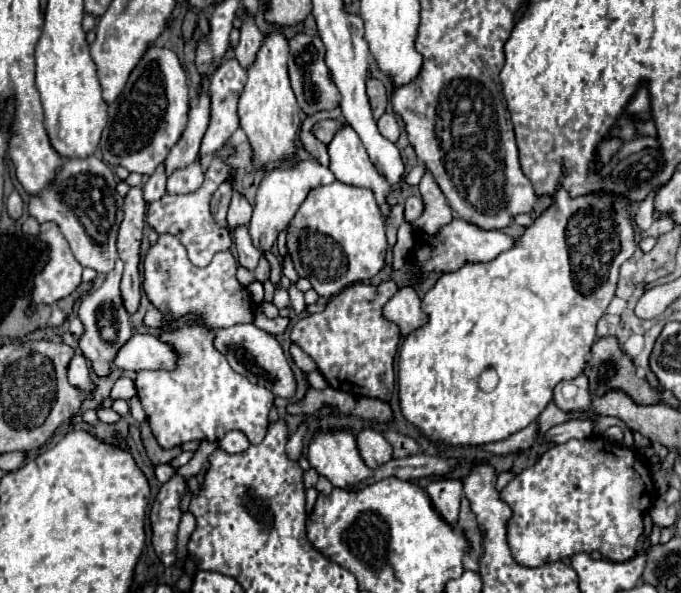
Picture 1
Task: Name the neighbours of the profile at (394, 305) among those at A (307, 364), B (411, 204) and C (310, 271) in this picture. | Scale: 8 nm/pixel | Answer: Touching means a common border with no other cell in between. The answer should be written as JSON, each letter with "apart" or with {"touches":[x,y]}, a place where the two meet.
{"A":"apart","B":"apart","C":"apart"}

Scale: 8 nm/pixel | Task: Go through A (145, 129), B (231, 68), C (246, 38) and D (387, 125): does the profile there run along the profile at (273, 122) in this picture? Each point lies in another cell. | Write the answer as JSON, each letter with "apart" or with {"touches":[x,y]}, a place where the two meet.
{"A":"apart","B":{"touches":[238,101]},"C":{"touches":[257,52]},"D":"apart"}

